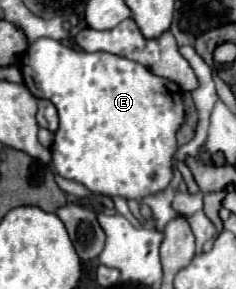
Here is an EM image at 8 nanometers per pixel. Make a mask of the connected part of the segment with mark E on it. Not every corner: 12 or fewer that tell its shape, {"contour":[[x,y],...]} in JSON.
{"contour":[[36,39],[60,177],[142,199],[172,179],[180,87]]}

